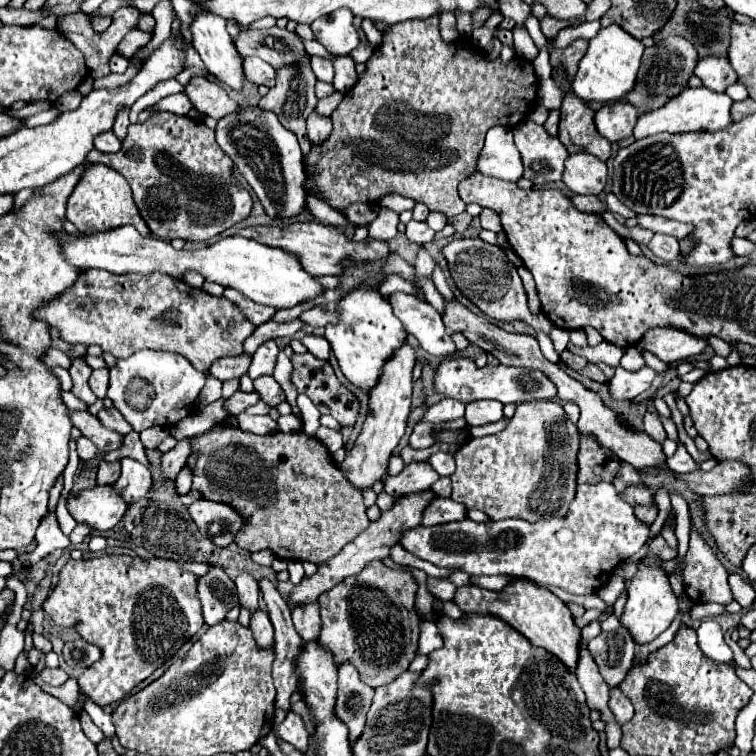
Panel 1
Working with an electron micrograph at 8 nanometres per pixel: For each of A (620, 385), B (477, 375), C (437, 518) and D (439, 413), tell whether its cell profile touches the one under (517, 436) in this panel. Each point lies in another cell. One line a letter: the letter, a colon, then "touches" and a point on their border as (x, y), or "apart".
A: apart
B: touches (536, 400)
C: touches (459, 502)
D: apart

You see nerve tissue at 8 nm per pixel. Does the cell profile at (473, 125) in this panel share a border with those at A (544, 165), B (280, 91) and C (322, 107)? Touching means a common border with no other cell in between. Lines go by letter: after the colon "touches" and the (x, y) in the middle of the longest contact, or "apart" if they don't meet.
A: touches (519, 123)
B: touches (307, 155)
C: touches (336, 106)

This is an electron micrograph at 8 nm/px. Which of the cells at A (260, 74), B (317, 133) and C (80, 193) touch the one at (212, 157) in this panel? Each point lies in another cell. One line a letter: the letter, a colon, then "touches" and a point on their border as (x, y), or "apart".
A: apart
B: apart
C: touches (130, 189)

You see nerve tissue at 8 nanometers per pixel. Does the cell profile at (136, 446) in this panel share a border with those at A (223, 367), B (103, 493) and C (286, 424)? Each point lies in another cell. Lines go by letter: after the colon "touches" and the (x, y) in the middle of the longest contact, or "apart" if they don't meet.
A: apart
B: apart
C: apart

